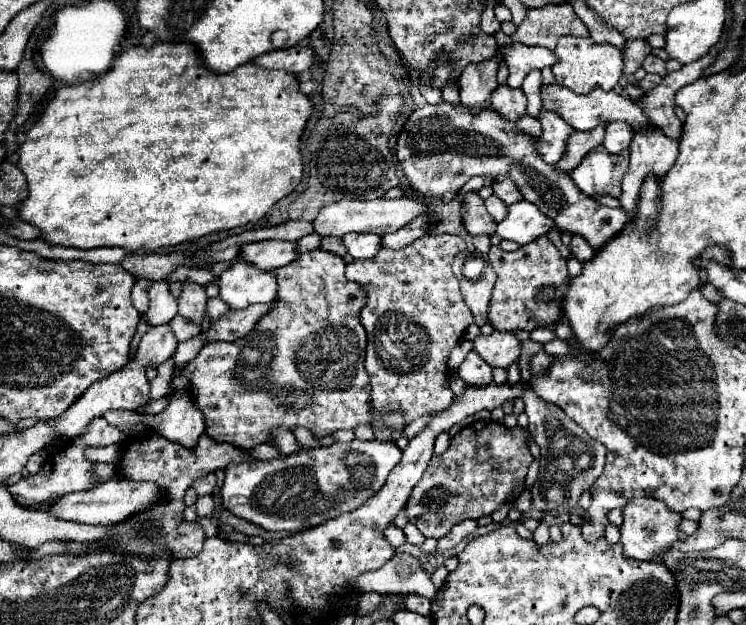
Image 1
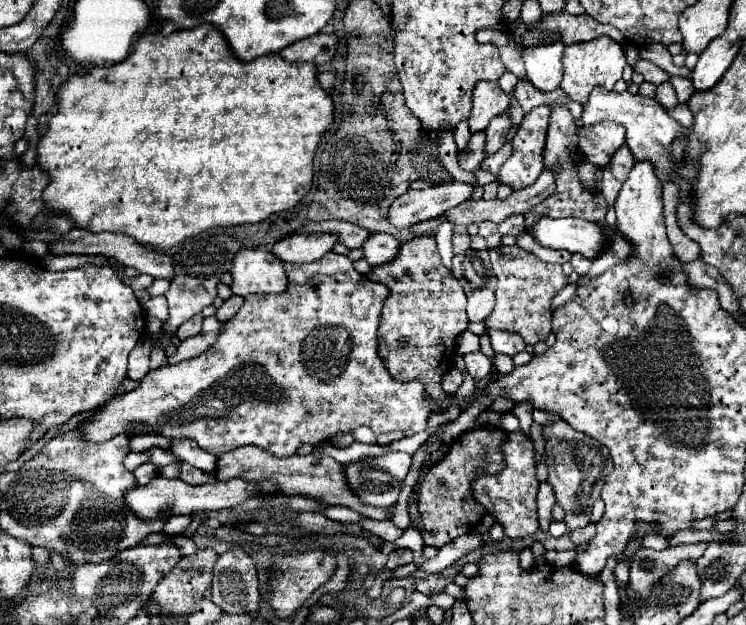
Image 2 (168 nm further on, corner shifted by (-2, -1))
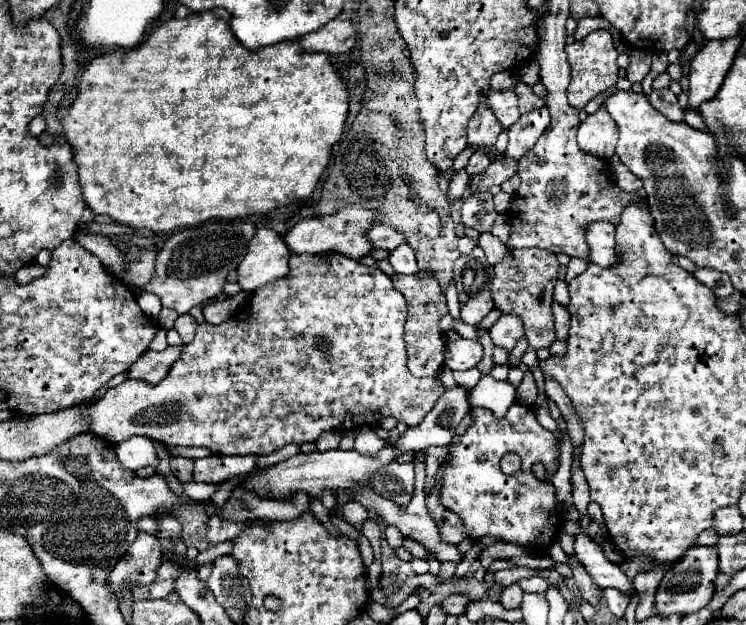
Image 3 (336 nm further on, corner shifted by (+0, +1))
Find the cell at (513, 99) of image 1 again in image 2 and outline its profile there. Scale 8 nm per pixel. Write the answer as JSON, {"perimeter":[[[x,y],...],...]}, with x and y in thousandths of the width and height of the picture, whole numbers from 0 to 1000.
{"perimeter":[[[673,181],[670,187],[662,187],[662,190],[657,194],[657,200],[651,203],[651,232],[649,232],[649,245],[651,245],[651,248],[665,245],[665,242],[678,229],[681,210],[684,210],[681,181]]]}

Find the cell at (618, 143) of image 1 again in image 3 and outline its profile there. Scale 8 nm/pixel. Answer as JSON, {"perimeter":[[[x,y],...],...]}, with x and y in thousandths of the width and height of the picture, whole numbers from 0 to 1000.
{"perimeter":[[[802,174],[796,184],[788,184],[775,206],[775,232],[780,242],[788,242],[804,254],[818,254],[828,229],[828,203],[812,178]]]}

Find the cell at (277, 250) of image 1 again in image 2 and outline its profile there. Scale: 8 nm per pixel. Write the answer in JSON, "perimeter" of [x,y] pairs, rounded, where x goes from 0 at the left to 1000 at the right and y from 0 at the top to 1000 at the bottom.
{"perimeter":[[[394,373],[373,386],[365,405],[386,421],[418,421],[453,389],[453,373]]]}

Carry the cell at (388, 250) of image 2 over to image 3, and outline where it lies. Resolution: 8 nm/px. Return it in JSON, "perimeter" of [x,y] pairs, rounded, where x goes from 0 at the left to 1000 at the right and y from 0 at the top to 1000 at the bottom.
{"perimeter":[[[544,389],[534,392],[531,398],[525,398],[523,408],[520,408],[520,418],[534,437],[555,437],[555,434],[560,434],[558,414],[555,414],[555,402]]]}

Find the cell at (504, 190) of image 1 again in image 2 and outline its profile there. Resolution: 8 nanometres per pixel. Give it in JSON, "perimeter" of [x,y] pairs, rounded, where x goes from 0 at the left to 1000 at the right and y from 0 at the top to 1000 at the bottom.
{"perimeter":[[[724,168],[702,184],[694,210],[686,222],[686,251],[673,264],[670,283],[689,302],[702,302],[721,286],[729,274],[727,242],[732,226],[732,194],[737,187],[737,171]]]}

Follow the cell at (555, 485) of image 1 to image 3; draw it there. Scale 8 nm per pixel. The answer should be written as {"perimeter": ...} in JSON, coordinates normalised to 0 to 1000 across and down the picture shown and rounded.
{"perimeter":[[[777,843],[777,853],[772,856],[769,888],[786,907],[786,914],[794,920],[796,933],[804,936],[807,942],[826,939],[831,946],[847,949],[847,930],[834,917],[834,910],[828,904],[818,901],[810,891],[807,875],[791,856],[786,856],[780,843]]]}

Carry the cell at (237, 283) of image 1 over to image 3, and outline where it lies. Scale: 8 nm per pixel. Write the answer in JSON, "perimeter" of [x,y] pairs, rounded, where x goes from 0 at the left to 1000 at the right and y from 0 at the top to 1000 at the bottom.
{"perimeter":[[[346,366],[332,389],[332,402],[319,424],[319,456],[327,466],[343,462],[381,446],[386,440],[389,402],[378,379],[365,366]]]}

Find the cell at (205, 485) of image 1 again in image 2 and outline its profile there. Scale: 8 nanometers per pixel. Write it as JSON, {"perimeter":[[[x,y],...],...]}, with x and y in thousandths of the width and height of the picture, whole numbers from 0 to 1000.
{"perimeter":[[[241,741],[241,744],[244,744],[241,747],[241,766],[252,776],[271,776],[271,773],[282,773],[287,766],[284,760],[279,763],[279,757],[271,757],[271,754],[255,747],[252,741]]]}

